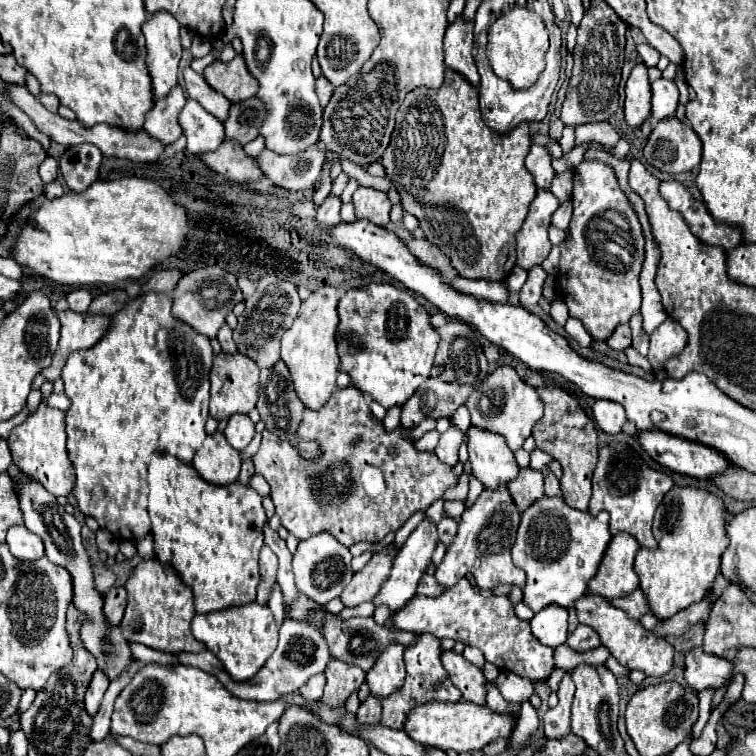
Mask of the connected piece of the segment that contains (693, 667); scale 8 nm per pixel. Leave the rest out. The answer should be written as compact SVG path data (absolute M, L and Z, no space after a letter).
M696 647L686 655L684 677L686 677L686 683L696 691L702 691L702 689L716 691L732 681L734 677L732 669L734 665L730 661L708 655L702 651L702 647Z

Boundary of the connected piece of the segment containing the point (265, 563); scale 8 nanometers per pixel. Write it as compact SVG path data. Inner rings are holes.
M262 547L260 551L260 575L262 575L262 583L258 587L258 595L256 595L256 603L264 605L268 601L270 589L276 581L276 571L278 571L278 557L274 555L274 551L270 547Z

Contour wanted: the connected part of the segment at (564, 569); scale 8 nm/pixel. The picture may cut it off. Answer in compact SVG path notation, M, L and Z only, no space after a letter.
M562 497L540 499L528 507L518 527L518 539L512 547L512 561L524 569L526 585L522 589L522 601L534 611L542 611L548 605L572 607L576 599L586 593L586 585L596 575L602 555L610 543L608 513L598 517L590 513L570 509Z

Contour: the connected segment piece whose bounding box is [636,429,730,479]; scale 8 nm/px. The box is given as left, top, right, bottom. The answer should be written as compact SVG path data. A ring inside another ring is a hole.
M660 429L638 431L640 447L662 467L684 473L698 479L708 479L730 467L724 455L716 455L716 451L708 447L700 447L700 443L692 443L688 439L680 439L676 435L668 435Z

